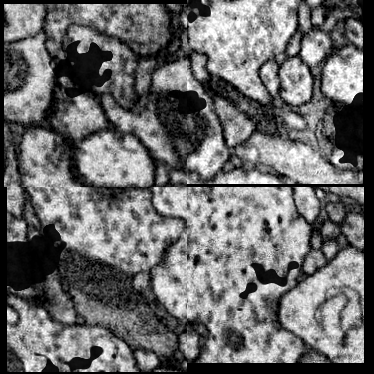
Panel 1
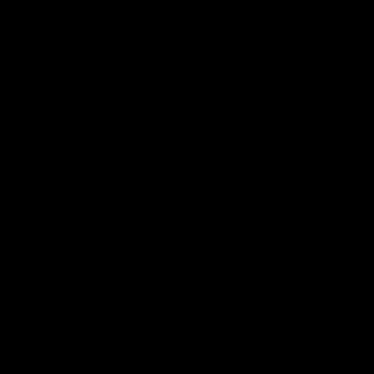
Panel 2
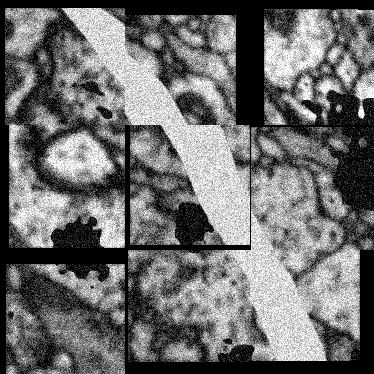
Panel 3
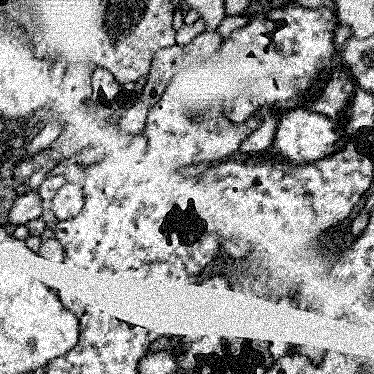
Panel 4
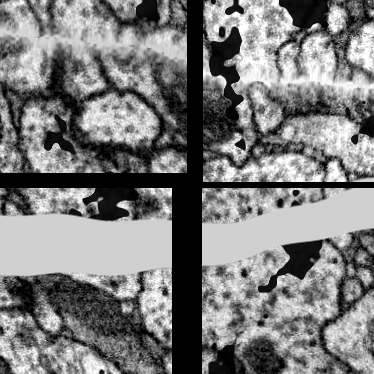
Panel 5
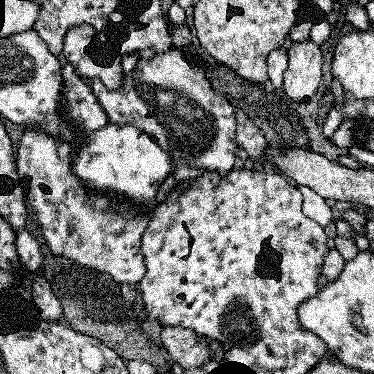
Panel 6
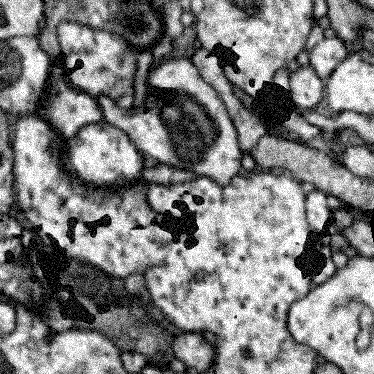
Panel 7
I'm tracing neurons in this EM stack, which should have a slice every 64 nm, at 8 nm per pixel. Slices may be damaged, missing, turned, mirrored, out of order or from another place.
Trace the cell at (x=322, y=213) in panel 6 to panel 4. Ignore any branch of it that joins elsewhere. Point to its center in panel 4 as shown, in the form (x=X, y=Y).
(x=67, y=203)

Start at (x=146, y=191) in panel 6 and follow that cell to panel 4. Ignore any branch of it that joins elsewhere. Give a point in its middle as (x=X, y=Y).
(x=302, y=138)

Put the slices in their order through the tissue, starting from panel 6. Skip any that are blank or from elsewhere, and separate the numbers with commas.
6, 5, 1, 7, 3, 4

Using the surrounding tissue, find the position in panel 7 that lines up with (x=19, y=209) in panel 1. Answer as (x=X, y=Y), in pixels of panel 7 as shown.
(x=12, y=211)

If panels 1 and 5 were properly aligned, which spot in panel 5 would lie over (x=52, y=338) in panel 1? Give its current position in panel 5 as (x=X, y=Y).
(x=42, y=351)

